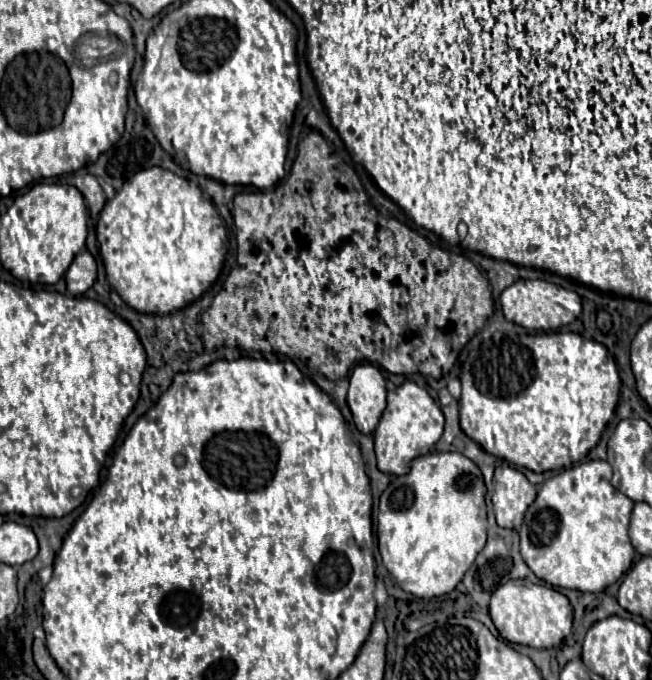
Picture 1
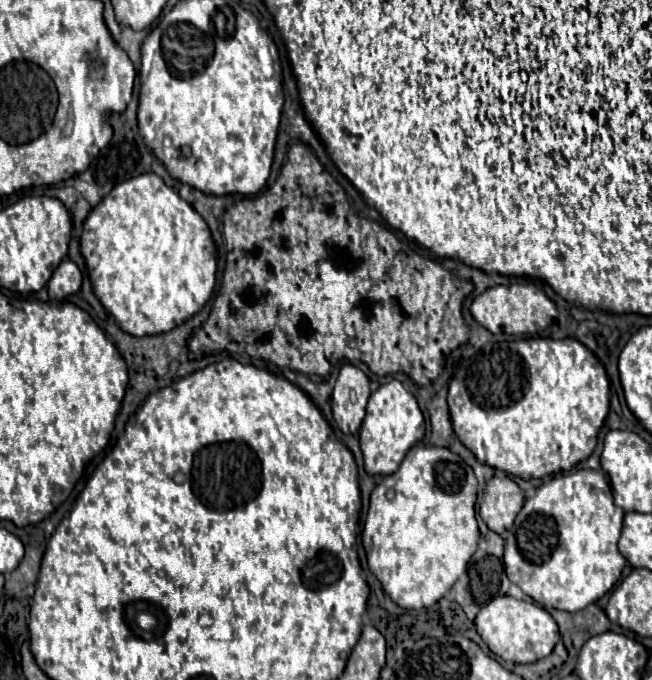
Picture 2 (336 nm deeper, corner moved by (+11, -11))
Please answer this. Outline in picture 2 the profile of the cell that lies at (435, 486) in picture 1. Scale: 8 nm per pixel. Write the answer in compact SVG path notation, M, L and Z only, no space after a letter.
M414 446L402 460L400 468L394 474L384 476L372 490L362 544L372 574L400 608L418 610L434 606L454 586L458 576L466 572L480 538L474 510L476 492L478 482L472 468L458 454L438 446Z

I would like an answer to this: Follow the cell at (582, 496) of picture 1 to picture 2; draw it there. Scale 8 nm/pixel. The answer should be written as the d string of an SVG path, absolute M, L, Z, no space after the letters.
M576 470L542 484L518 512L506 538L504 570L542 606L578 612L600 600L618 582L626 564L618 552L624 510L612 502L612 488L598 470Z

